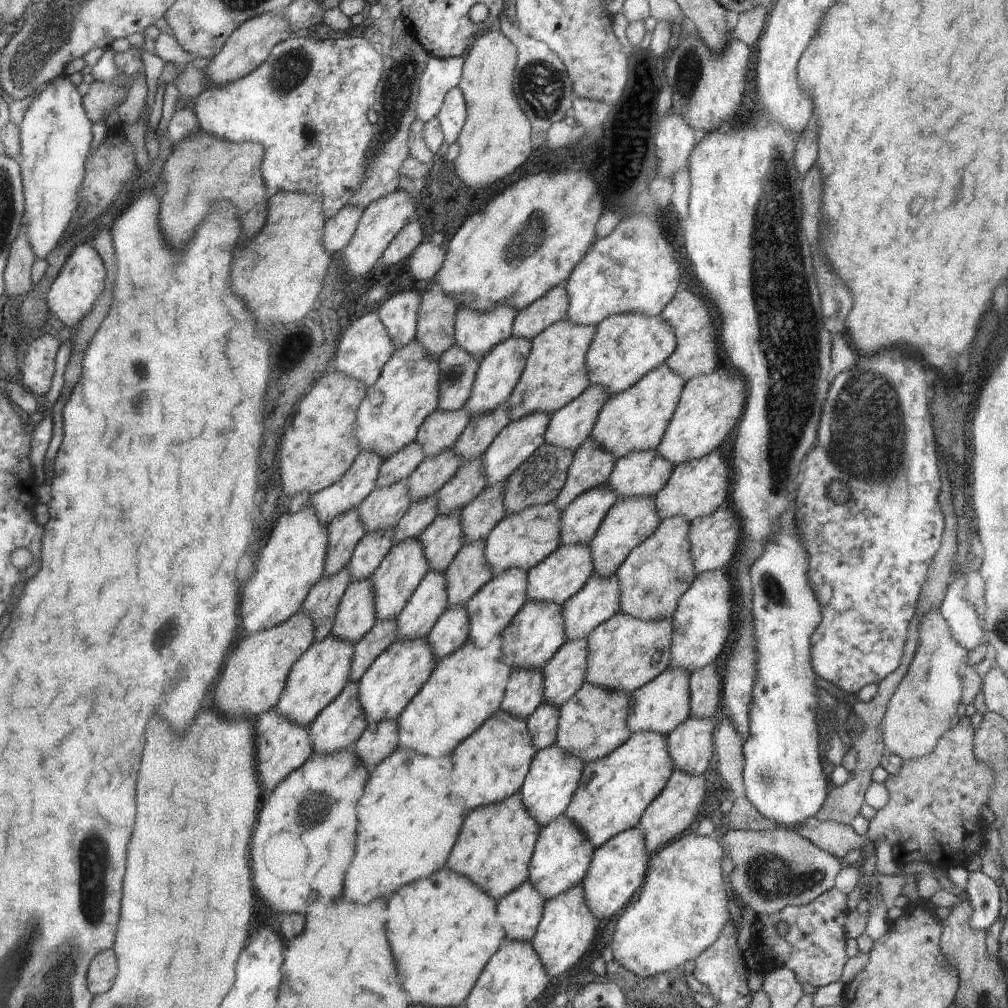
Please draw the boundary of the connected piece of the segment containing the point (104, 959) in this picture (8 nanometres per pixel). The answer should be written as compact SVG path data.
M115 949L106 950L92 963L89 972L90 989L95 996L110 992L118 978L119 960Z

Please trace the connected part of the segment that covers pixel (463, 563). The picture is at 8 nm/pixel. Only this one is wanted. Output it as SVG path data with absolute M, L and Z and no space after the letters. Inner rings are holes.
M485 540L466 543L446 568L444 576L448 608L466 605L493 579L492 568L486 564L484 544Z

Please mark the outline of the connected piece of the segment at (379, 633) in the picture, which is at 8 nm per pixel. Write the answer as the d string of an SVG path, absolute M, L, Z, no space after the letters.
M396 619L377 620L364 639L354 646L353 665L349 682L359 682L372 662L396 641Z

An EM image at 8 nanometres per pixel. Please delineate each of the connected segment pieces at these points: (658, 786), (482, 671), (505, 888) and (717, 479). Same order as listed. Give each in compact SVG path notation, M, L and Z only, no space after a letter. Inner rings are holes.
M638 732L606 758L585 764L580 787L565 816L595 849L637 827L648 804L668 783L674 770L666 738L656 732Z
M498 635L488 647L467 641L454 654L439 660L424 687L408 702L397 720L400 750L410 748L412 752L442 756L460 746L490 716L496 715L512 670L501 661L501 655L502 637Z
M519 793L502 802L476 808L465 815L466 832L462 832L462 840L458 840L458 848L454 848L448 868L470 876L470 880L482 892L500 901L529 879L530 860L536 851L542 826L530 816Z
M718 448L700 460L690 460L690 462L678 464L673 468L669 483L658 492L654 500L658 516L661 516L662 521L665 521L666 518L682 516L690 525L694 520L716 512L728 498L728 486L730 486L728 474L730 474L728 462L720 456Z

